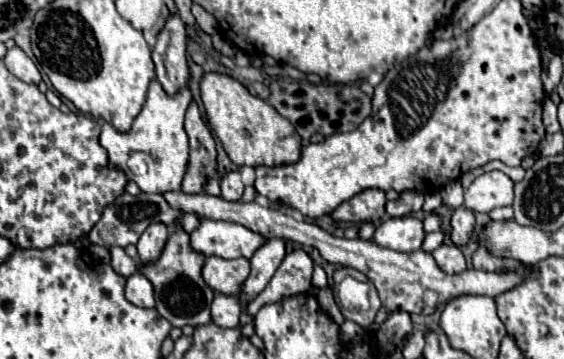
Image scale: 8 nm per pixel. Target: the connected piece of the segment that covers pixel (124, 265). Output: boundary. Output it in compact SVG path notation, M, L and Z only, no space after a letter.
M114 246L114 248L110 248L110 254L112 254L112 262L110 262L110 264L112 264L112 268L114 268L120 276L128 278L130 274L136 272L136 262L134 262L130 256L126 256L124 248Z

